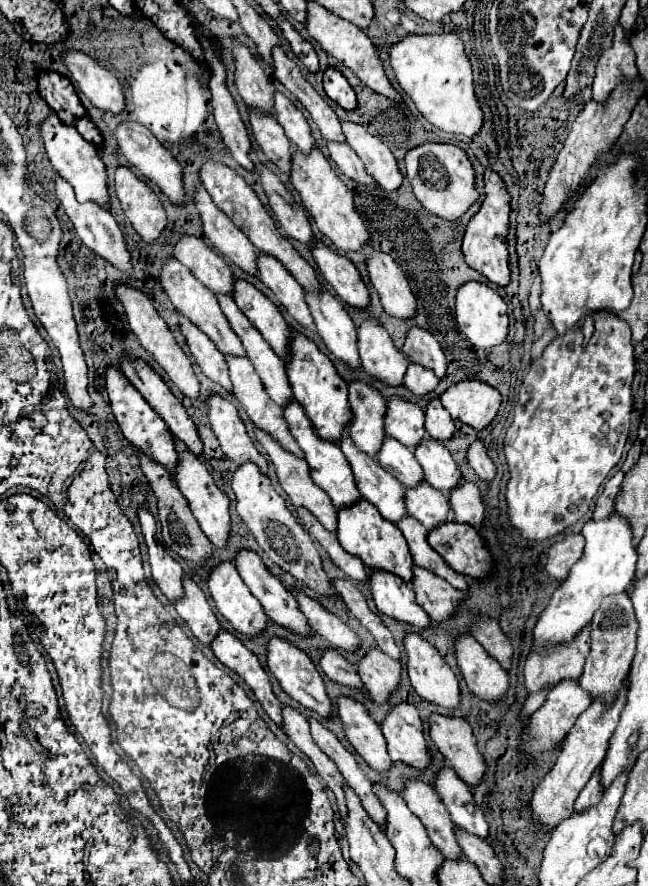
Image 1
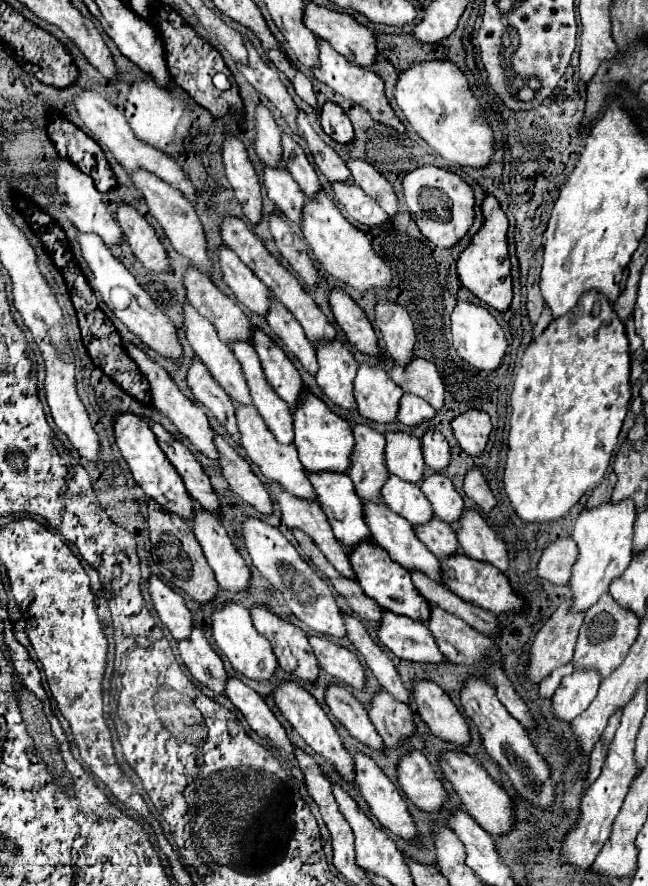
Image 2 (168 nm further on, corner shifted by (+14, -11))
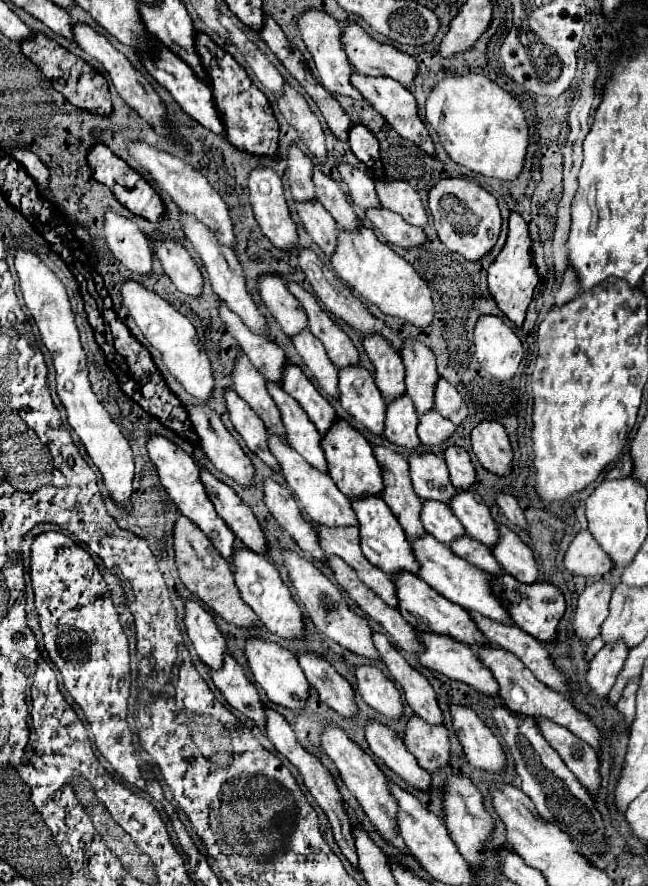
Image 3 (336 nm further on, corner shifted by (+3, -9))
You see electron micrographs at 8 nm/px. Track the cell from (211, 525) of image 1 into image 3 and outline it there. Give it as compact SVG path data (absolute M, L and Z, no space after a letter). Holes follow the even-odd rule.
M235 549L235 583L239 587L241 599L257 613L261 623L275 635L283 639L305 639L303 613L295 599L291 597L289 587L281 581L279 571L259 553L251 549Z

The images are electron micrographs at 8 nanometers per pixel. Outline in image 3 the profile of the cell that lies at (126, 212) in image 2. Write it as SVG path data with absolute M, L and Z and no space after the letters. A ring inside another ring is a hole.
M155 241L151 247L175 287L189 297L199 297L203 291L203 275L187 249L177 241Z

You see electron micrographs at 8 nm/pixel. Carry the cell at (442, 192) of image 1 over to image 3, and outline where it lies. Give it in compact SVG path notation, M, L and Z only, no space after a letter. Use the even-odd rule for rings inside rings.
M441 179L429 191L429 211L435 221L441 243L465 257L467 261L479 261L495 247L501 233L501 211L497 199L467 179Z

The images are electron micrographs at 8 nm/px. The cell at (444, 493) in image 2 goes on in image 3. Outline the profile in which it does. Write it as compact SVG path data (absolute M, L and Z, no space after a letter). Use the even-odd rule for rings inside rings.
M459 491L451 499L451 511L463 523L469 537L487 547L495 547L499 539L499 527L491 517L489 505L481 499L479 493Z

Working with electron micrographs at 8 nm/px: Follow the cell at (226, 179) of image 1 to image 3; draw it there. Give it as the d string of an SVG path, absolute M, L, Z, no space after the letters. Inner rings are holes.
M287 283L289 291L301 301L301 305L307 311L309 317L309 331L323 343L329 359L339 367L349 367L349 365L357 365L359 363L359 353L355 349L355 345L351 343L351 339L347 337L347 333L343 333L333 319L319 307L319 303L315 301L313 295L309 295L301 285L295 283Z

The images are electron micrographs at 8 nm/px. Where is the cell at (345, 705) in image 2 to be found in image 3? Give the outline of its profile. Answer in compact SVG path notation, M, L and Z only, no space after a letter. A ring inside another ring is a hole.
M369 721L365 727L365 737L371 751L383 759L383 763L407 785L419 791L431 791L431 775L419 767L415 757L407 751L403 739L399 739L389 727Z

